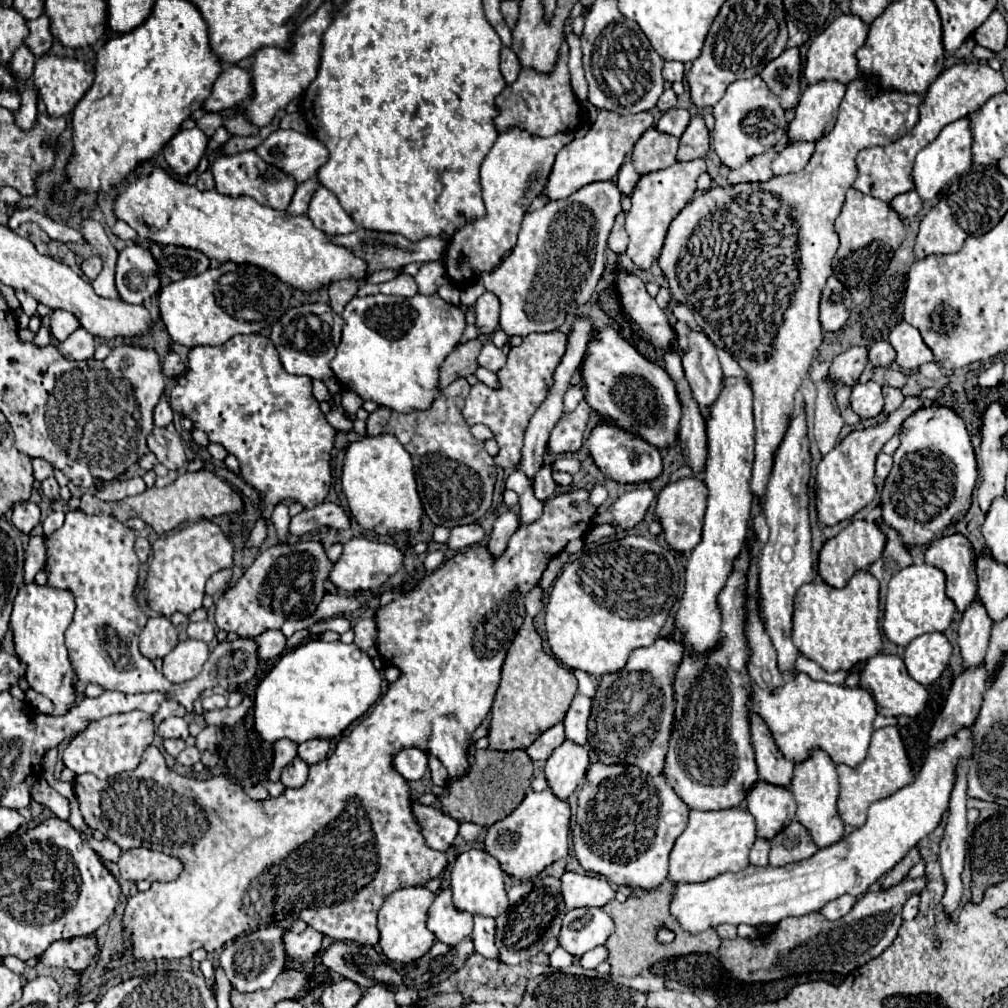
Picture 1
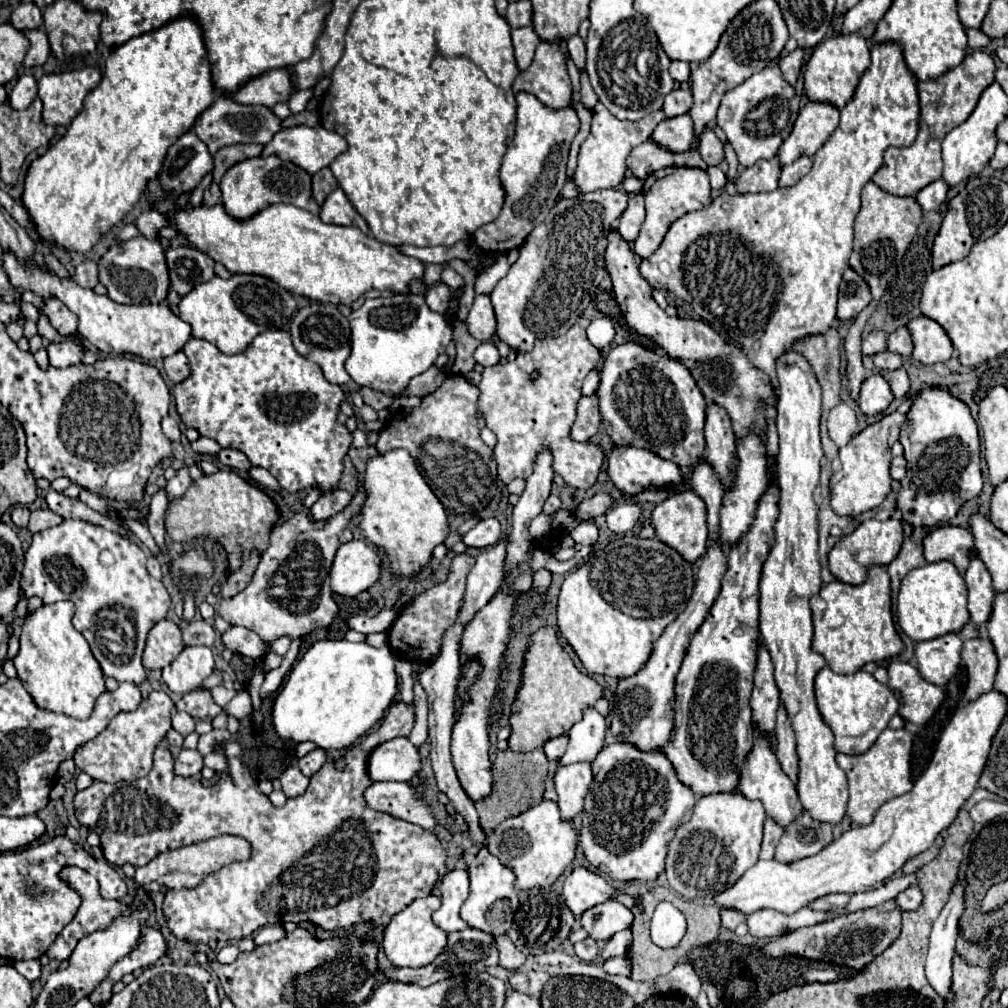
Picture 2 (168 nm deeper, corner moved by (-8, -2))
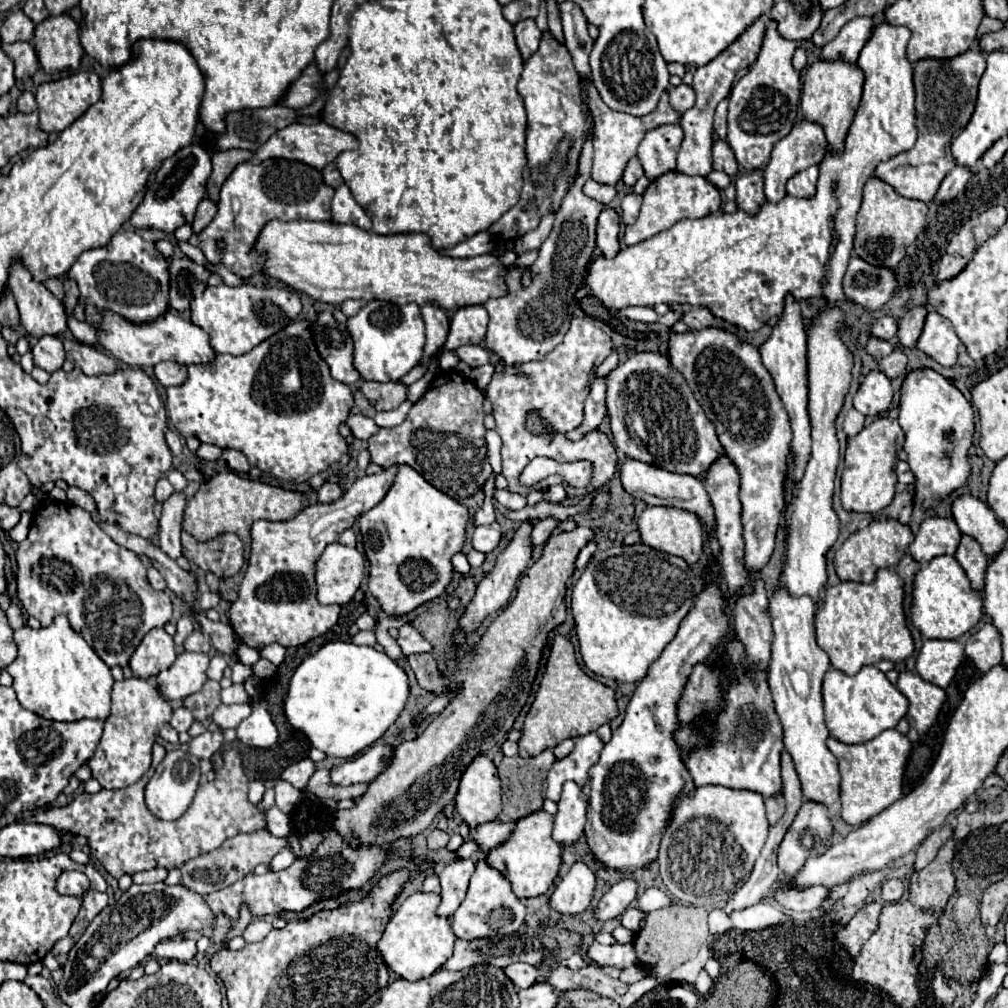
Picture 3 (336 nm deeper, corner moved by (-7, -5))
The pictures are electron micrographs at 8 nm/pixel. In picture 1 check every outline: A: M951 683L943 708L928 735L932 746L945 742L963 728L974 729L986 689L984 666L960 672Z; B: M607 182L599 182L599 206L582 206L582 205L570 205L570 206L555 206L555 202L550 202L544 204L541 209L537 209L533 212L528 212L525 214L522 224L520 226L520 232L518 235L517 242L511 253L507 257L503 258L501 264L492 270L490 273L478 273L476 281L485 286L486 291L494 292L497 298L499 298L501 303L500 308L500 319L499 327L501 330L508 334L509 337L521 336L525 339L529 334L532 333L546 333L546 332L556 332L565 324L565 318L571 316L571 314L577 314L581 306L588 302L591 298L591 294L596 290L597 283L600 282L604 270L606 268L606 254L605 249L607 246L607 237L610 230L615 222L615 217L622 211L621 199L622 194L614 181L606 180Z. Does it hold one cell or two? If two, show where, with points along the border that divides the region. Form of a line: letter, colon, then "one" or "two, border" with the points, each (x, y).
A: one
B: one

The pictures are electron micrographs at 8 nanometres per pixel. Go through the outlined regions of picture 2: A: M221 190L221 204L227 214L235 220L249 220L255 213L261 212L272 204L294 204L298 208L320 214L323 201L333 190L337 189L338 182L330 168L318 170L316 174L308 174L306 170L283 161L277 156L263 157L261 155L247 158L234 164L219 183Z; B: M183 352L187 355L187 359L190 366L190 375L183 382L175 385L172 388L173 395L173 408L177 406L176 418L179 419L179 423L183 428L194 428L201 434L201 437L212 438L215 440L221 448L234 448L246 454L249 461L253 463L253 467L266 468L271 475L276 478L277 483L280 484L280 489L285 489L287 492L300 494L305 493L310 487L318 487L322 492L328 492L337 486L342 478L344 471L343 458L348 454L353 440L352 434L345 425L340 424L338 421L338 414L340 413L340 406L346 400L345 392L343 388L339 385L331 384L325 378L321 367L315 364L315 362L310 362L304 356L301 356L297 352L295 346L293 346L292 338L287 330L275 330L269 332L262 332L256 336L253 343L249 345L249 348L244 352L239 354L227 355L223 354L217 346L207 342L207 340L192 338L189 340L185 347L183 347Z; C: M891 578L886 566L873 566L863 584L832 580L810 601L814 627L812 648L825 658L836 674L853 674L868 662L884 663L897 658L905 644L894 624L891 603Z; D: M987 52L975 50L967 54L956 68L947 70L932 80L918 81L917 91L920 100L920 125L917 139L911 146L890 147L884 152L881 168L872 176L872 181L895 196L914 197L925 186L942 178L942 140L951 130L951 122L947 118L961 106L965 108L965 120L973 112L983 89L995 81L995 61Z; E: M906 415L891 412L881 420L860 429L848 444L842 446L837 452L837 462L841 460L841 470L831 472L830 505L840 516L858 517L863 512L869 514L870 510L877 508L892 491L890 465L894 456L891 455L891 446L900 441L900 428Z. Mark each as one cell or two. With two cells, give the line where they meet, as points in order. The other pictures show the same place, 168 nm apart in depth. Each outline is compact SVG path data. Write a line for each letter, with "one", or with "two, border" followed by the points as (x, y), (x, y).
A: two, border (312, 174), (312, 196), (321, 205)
B: one
C: one
D: one
E: one

